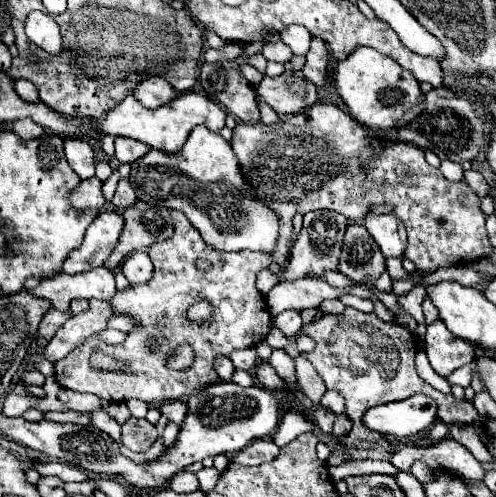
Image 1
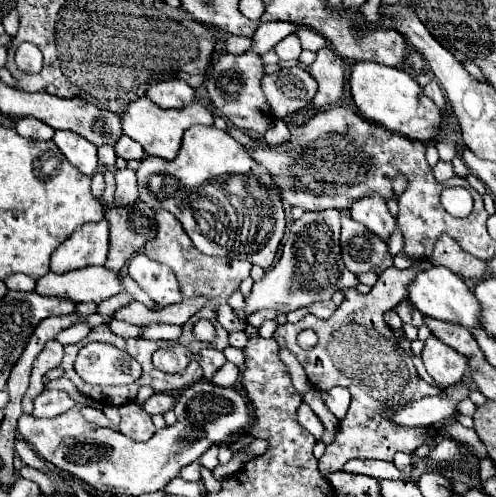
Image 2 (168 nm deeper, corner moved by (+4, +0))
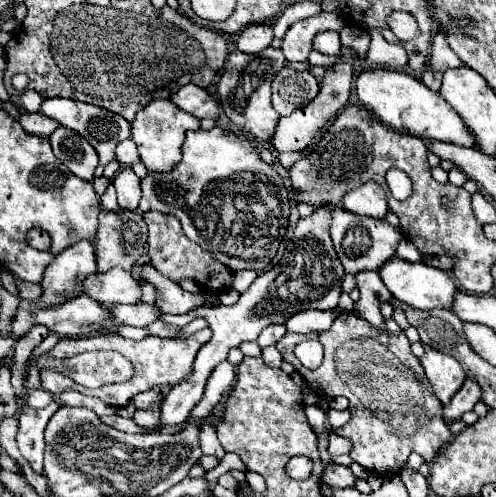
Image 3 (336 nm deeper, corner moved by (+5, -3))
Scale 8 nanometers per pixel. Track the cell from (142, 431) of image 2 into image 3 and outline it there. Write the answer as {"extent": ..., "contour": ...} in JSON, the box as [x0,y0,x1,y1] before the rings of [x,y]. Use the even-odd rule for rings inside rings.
{"extent":[133,409,159,433],"contour":[[[145,409],[145,411],[135,411],[133,421],[143,427],[147,433],[151,433],[159,425],[159,409]]]}

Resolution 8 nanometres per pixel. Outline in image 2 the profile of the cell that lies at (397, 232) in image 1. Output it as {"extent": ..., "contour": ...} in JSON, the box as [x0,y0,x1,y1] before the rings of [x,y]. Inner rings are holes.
{"extent":[350,194,396,242],"contour":[[[370,194],[370,196],[356,200],[350,206],[350,216],[362,222],[366,228],[370,228],[376,236],[380,236],[386,242],[396,228],[396,220],[388,212],[386,200],[380,194]]]}

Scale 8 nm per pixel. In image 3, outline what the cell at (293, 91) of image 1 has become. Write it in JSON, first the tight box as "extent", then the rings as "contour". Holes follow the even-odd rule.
{"extent":[273,69,319,115],"contour":[[[281,69],[273,83],[273,107],[279,115],[291,115],[295,109],[305,107],[319,93],[319,83],[309,71]]]}

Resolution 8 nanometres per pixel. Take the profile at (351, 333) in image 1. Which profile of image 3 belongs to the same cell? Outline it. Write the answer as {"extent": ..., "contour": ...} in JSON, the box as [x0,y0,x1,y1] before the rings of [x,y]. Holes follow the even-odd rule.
{"extent":[277,313,451,475],"contour":[[[339,313],[331,329],[327,331],[309,335],[285,333],[285,337],[277,343],[277,349],[305,377],[307,385],[311,389],[317,389],[319,395],[326,398],[343,396],[349,399],[351,421],[335,429],[335,433],[353,441],[349,457],[355,463],[363,465],[367,471],[389,475],[395,469],[397,473],[411,453],[419,453],[425,461],[433,461],[441,447],[451,441],[451,431],[441,417],[441,401],[437,401],[437,395],[433,393],[433,387],[429,385],[419,359],[411,353],[409,339],[405,335],[389,335],[375,329],[371,323],[357,317],[355,313]],[[303,339],[319,339],[325,347],[323,363],[315,371],[305,369],[293,355],[293,347]],[[399,391],[417,391],[417,397],[421,397],[421,407],[425,407],[425,413],[429,413],[429,421],[425,421],[425,427],[417,429],[417,433],[409,433],[409,437],[405,437],[405,433],[395,433],[393,429],[389,429],[389,425],[385,425],[385,421],[381,421],[383,407],[395,405]]]}

